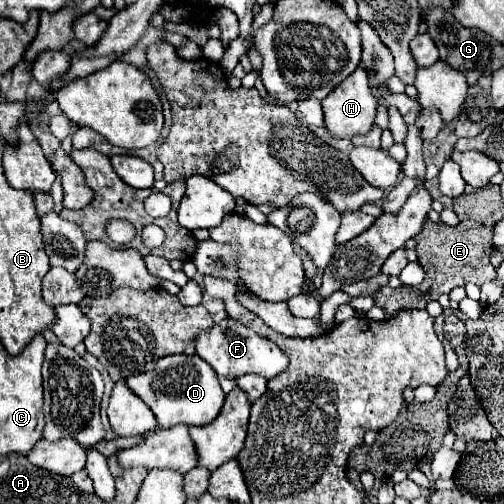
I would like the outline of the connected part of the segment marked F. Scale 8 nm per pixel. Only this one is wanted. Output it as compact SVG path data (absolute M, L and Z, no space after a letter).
M222 319L218 325L206 331L200 331L194 341L196 341L196 355L200 355L206 363L210 363L210 367L220 377L236 379L246 373L258 373L258 375L264 375L266 379L272 379L274 375L284 371L290 363L288 355L282 349L278 349L276 343L258 335L250 327L236 323L234 319Z

